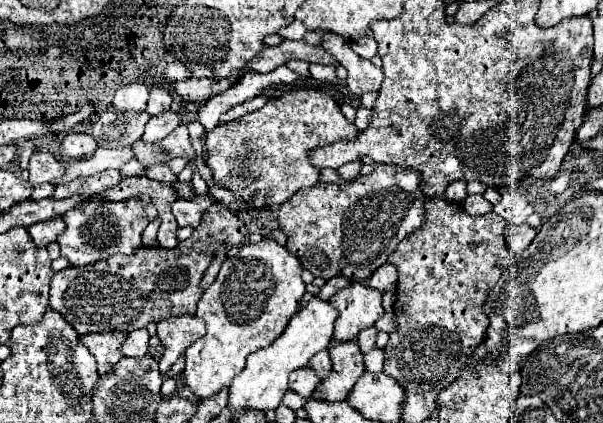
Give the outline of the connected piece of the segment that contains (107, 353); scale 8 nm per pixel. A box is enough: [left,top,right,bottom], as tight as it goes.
[80,332,124,376]

